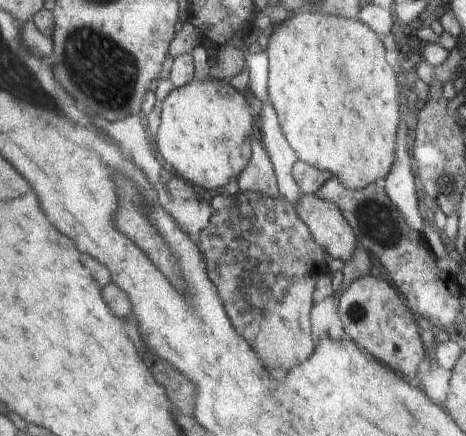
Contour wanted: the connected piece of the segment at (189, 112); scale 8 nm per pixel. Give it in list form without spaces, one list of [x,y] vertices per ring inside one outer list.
[[[195,79],[186,88],[176,90],[164,104],[162,114],[162,128],[158,136],[160,150],[164,158],[188,180],[194,184],[200,184],[201,189],[221,190],[232,182],[232,178],[239,179],[249,164],[250,158],[250,134],[252,134],[252,112],[248,106],[248,100],[232,86],[230,81],[214,80],[201,81]]]

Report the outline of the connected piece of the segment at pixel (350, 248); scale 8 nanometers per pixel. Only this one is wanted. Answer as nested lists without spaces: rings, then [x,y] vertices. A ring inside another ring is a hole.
[[[302,194],[296,212],[317,239],[321,249],[344,263],[355,256],[358,240],[342,211],[333,203]]]

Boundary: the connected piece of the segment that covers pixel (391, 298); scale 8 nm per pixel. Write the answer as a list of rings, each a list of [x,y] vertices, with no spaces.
[[[370,274],[352,282],[341,294],[337,311],[341,325],[354,340],[358,350],[366,350],[382,364],[390,366],[396,372],[402,372],[404,376],[414,376],[418,362],[432,350],[432,346],[426,349],[426,342],[422,342],[423,328],[418,326],[418,317],[410,303],[402,298],[402,291],[398,286],[391,286],[386,278]]]

